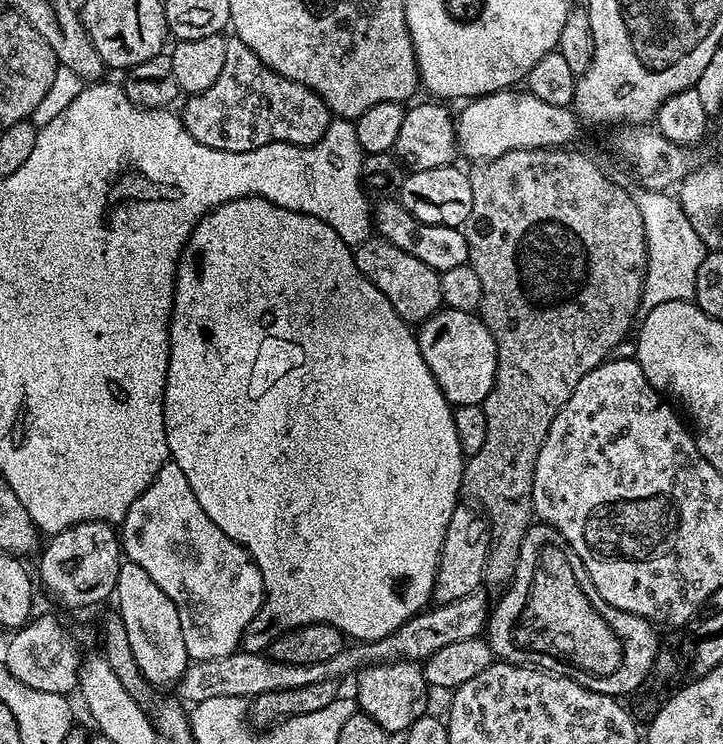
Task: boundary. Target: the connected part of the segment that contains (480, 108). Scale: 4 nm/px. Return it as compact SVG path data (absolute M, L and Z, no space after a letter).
M505 90L492 92L488 96L469 99L455 117L456 143L472 162L493 160L510 150L523 148L551 148L568 146L576 136L578 117L571 107L559 108L542 102L527 90Z

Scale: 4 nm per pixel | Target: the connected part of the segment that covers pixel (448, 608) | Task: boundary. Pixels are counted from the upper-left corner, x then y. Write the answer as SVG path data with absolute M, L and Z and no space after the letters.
M477 590L458 598L454 602L436 604L416 616L411 616L400 629L391 632L381 640L352 642L334 658L326 662L291 664L272 659L271 655L237 650L226 658L212 658L189 663L178 681L178 695L181 701L195 706L206 702L206 698L251 698L270 694L274 690L298 690L298 686L311 686L323 680L343 681L343 676L355 677L365 669L396 661L423 662L429 660L442 646L454 642L466 642L466 638L480 636L485 631L490 615L490 600Z

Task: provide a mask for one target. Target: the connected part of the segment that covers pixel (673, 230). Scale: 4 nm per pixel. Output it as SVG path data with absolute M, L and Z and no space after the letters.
M671 191L635 193L636 205L642 213L642 224L646 230L648 265L644 271L644 293L640 299L641 309L662 306L662 302L691 301L696 294L698 266L706 251L703 238L690 226L686 210L682 210L679 199Z

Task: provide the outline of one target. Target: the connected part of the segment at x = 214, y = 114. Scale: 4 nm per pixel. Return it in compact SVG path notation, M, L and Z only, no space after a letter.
M235 34L226 39L226 66L222 66L218 82L214 82L210 90L189 95L183 104L182 119L186 130L190 130L202 146L231 152L254 150L270 142L286 142L305 148L318 143L334 119L317 92L302 82L294 82L270 70L270 66L266 66Z

